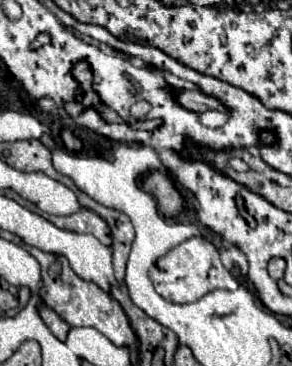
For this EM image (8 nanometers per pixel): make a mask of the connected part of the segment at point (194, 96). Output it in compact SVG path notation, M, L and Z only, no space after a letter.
M179 89L177 93L177 101L185 107L185 109L191 109L195 113L203 113L203 111L223 111L227 113L229 109L215 97L211 95L205 95L203 91L187 91L187 89Z

